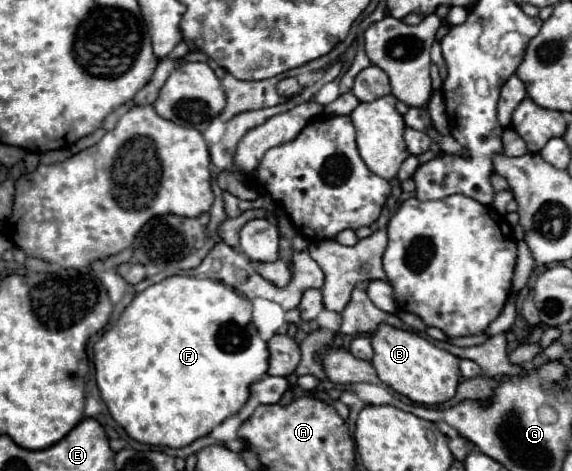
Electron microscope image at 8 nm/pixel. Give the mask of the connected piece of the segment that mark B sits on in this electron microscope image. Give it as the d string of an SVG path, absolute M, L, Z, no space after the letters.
M380 325L378 331L372 335L372 349L374 349L372 365L378 377L386 385L390 385L396 393L406 395L410 401L420 405L438 405L454 397L456 387L462 379L458 369L460 359L432 345L418 333L394 329L390 325Z

